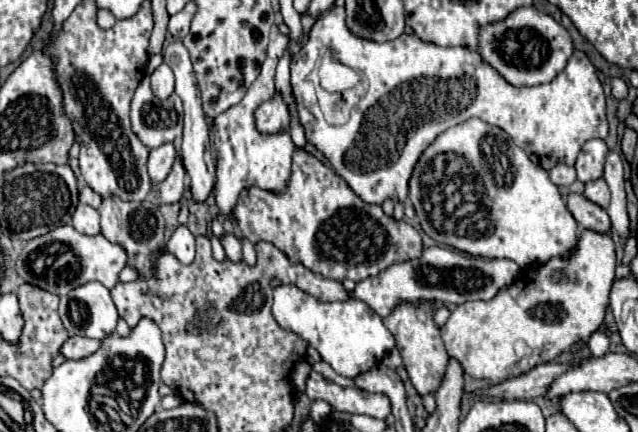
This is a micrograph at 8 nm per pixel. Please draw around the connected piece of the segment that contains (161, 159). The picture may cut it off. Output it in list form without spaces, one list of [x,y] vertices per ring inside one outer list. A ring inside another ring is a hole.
[[[167,142],[167,144],[161,144],[159,148],[153,148],[151,154],[149,154],[149,176],[151,176],[151,182],[157,186],[161,184],[169,172],[171,172],[171,164],[175,162],[175,156],[177,156],[177,150],[175,150],[175,144],[173,142]]]

